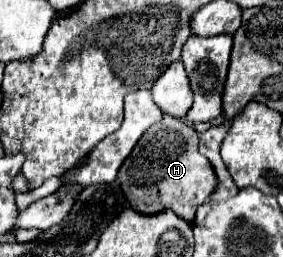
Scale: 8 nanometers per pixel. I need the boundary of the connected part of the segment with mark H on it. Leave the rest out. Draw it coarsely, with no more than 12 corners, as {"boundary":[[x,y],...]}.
{"boundary":[[163,115],[119,169],[133,209],[193,221],[217,177]]}

